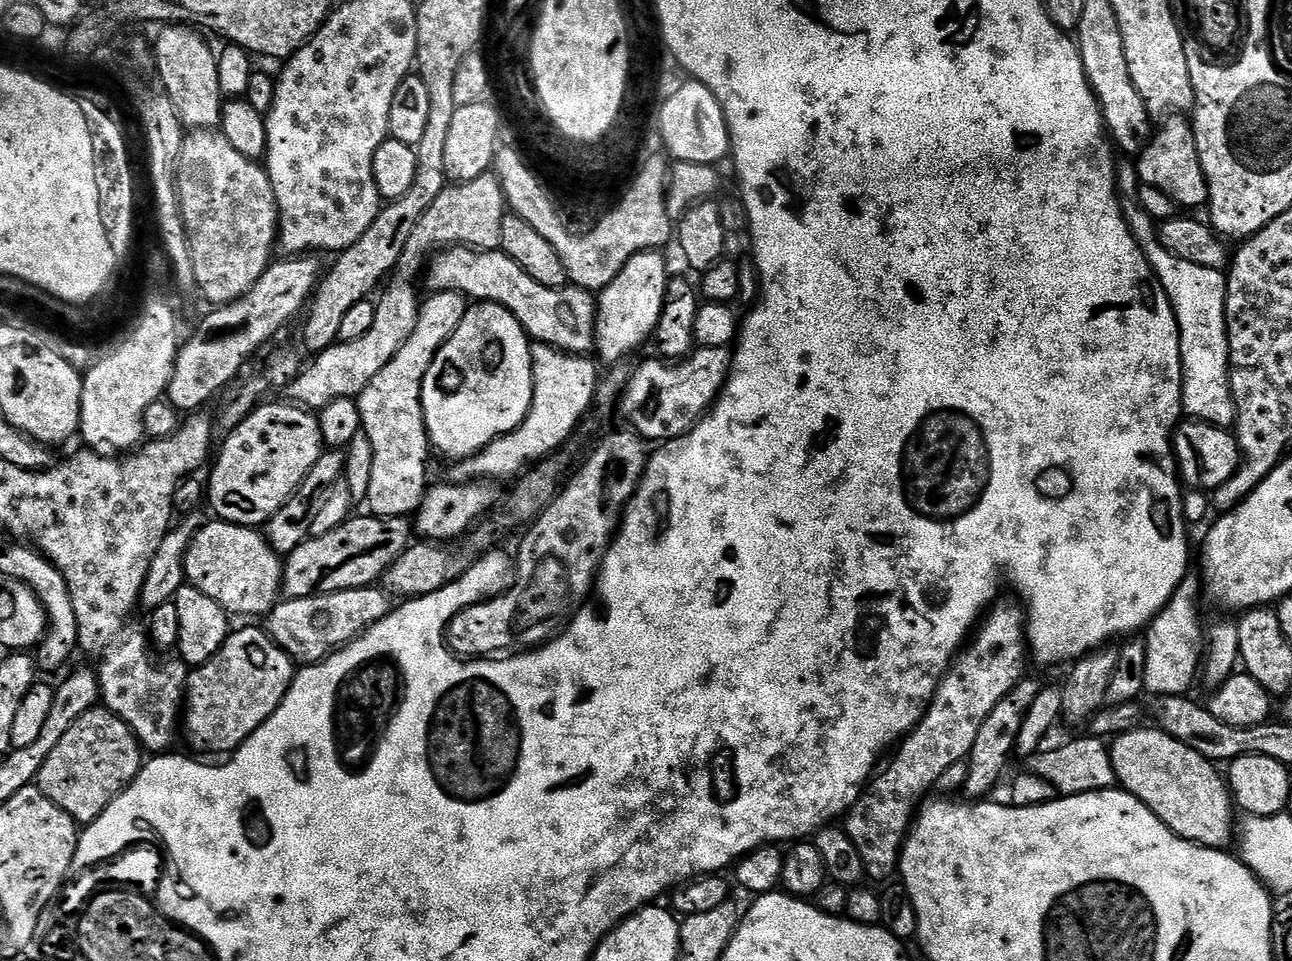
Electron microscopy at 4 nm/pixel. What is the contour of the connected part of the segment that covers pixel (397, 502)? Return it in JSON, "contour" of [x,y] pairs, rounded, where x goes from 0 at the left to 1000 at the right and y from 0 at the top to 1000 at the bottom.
{"contour":[[[336,304],[325,317],[320,345],[277,413],[279,443],[289,464],[289,490],[286,492],[284,532],[293,538],[316,539],[328,520],[331,501],[331,448],[327,427],[327,398],[339,364],[354,343],[354,335],[361,327],[364,313],[357,304]]]}

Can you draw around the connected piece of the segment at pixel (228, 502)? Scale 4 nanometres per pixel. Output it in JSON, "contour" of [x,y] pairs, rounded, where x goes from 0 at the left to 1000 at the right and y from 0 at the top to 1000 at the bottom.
{"contour":[[[219,418],[220,420],[202,419],[195,426],[180,450],[176,451],[173,463],[170,463],[169,473],[163,484],[164,496],[159,499],[159,520],[170,540],[176,545],[187,545],[188,549],[198,549],[207,546],[210,537],[215,535],[218,527],[234,506],[237,493],[246,481],[246,477],[252,469],[252,463],[249,456],[248,438],[244,428],[234,425],[231,420]]]}

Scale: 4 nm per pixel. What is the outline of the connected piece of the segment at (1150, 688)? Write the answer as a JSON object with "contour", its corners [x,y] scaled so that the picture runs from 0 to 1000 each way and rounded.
{"contour":[[[917,601],[913,613],[907,619],[903,633],[900,633],[895,644],[887,655],[887,714],[886,721],[892,720],[895,726],[899,724],[916,724],[923,712],[923,608]]]}

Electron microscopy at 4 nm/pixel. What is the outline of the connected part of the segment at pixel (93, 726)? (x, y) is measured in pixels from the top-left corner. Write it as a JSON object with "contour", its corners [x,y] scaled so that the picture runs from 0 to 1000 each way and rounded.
{"contour":[[[75,735],[67,739],[67,743],[63,743],[63,747],[60,747],[60,751],[54,755],[54,760],[51,760],[51,765],[46,770],[45,776],[42,776],[39,789],[36,789],[33,796],[29,818],[33,826],[36,826],[36,830],[39,830],[42,839],[51,843],[51,847],[54,847],[60,858],[70,860],[82,843],[82,839],[85,839],[85,835],[88,835],[91,826],[97,824],[105,813],[105,807],[112,794],[113,784],[104,760],[101,760],[101,755],[98,755],[98,751],[94,751],[94,747],[91,747],[91,743],[88,743],[84,737]]]}

